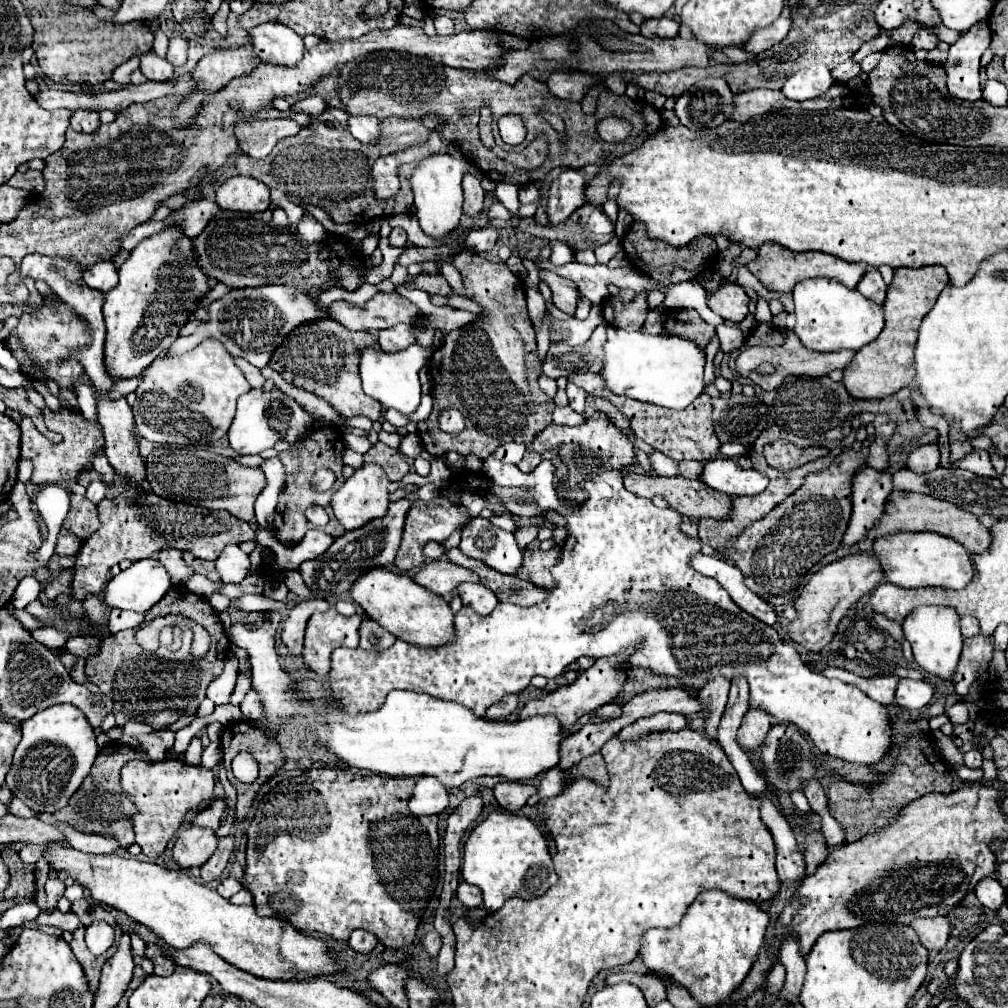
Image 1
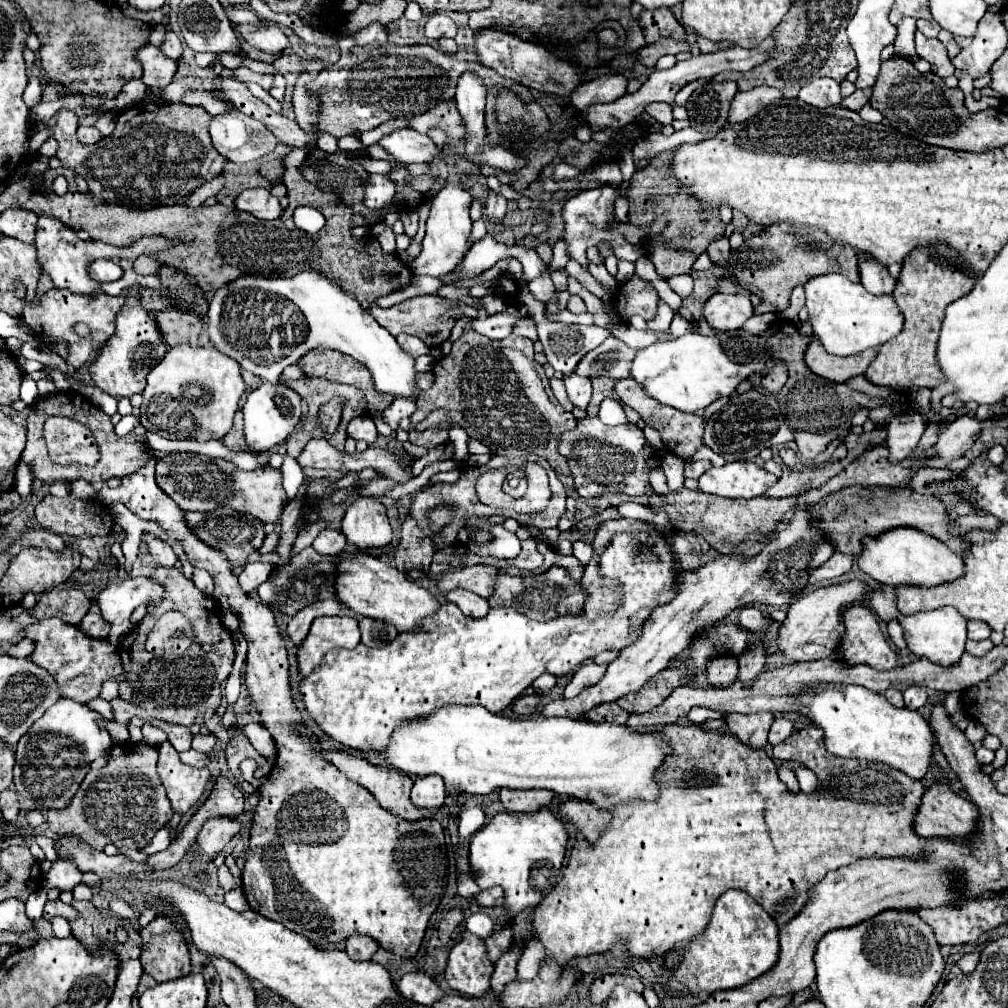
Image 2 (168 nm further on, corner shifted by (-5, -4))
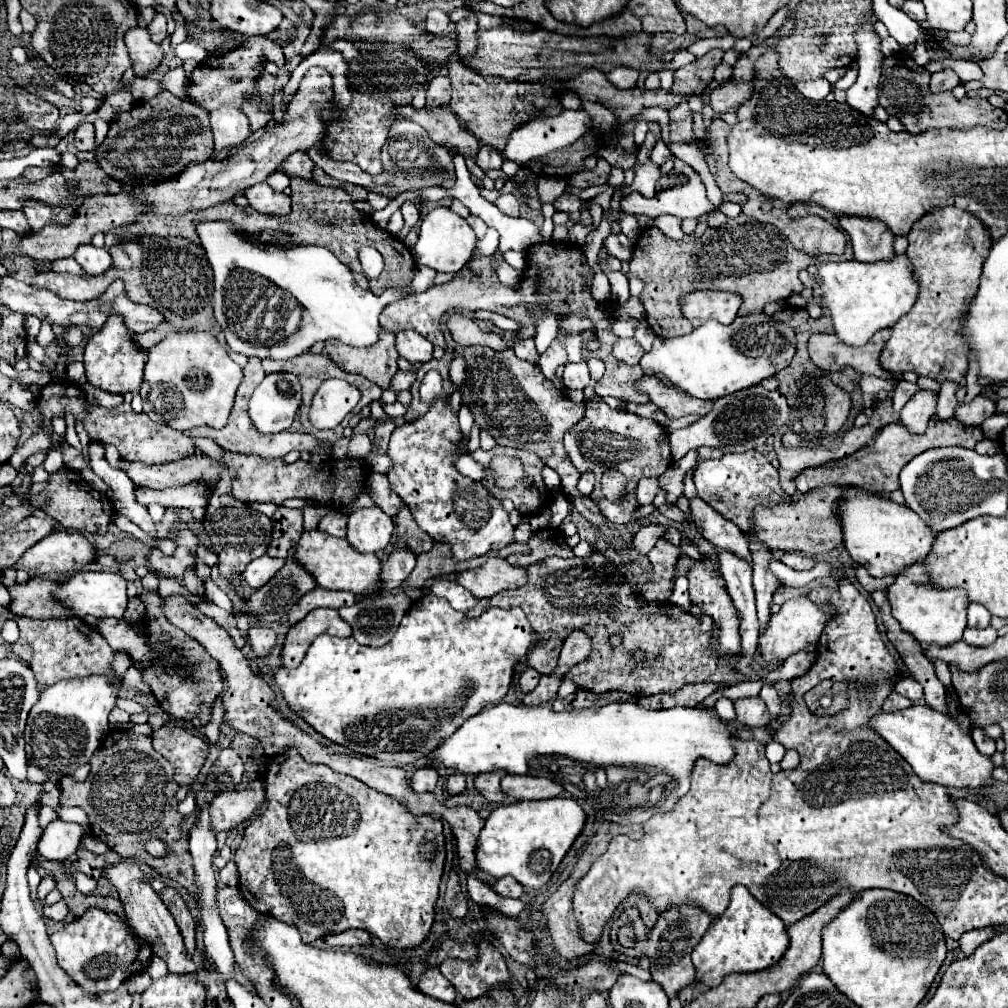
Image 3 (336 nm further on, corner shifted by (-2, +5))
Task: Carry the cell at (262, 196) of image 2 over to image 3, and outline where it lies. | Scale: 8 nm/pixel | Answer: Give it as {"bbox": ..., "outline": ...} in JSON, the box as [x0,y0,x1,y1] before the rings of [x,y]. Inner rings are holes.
{"bbox":[245,182,291,216],"outline":[[[259,182],[251,188],[247,188],[245,196],[247,196],[249,204],[261,214],[285,216],[291,212],[291,198],[283,192],[275,192],[267,182]]]}

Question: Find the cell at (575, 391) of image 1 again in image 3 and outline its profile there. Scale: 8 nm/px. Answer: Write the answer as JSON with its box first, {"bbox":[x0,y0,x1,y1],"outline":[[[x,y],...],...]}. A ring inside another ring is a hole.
{"bbox":[563,362,589,390],"outline":[[[577,362],[577,364],[565,364],[565,372],[563,372],[563,382],[565,388],[569,390],[583,390],[589,384],[589,370],[587,370],[587,362]]]}

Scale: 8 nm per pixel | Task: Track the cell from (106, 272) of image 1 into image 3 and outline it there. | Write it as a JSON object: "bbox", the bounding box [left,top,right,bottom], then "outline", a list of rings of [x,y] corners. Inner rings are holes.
{"bbox":[73,244,111,276],"outline":[[[81,244],[81,246],[77,246],[73,258],[91,276],[103,274],[105,270],[111,268],[111,256],[109,256],[109,252],[105,248],[95,248],[93,244]]]}

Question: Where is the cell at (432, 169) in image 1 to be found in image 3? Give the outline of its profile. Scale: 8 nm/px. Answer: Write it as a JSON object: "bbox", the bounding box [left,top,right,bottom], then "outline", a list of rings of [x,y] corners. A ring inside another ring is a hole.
{"bbox":[413,206,477,272],"outline":[[[439,206],[433,212],[429,212],[427,216],[423,216],[421,230],[419,230],[419,240],[413,248],[413,256],[415,256],[417,264],[429,266],[435,272],[459,272],[471,260],[475,242],[477,242],[475,232],[467,224],[467,220],[457,216],[449,208]]]}

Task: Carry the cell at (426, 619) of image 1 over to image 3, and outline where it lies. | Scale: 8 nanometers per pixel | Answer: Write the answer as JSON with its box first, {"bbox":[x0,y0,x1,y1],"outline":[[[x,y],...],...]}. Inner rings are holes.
{"bbox":[297,530,381,596],"outline":[[[309,530],[303,532],[297,540],[297,560],[309,568],[309,574],[317,580],[321,588],[327,590],[349,590],[355,596],[363,596],[377,580],[381,572],[381,560],[375,554],[361,554],[355,548],[349,546],[345,538],[333,538],[321,530]]]}

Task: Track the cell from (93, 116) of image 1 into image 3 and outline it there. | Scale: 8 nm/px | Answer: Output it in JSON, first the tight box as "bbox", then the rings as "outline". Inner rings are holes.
{"bbox":[75,122,95,152],"outline":[[[83,122],[75,130],[75,148],[81,152],[91,152],[95,148],[95,128],[91,122]]]}

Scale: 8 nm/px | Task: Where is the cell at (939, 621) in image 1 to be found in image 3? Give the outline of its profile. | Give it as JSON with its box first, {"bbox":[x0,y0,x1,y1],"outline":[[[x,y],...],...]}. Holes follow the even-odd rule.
{"bbox":[887,562,967,646],"outline":[[[917,562],[905,568],[905,572],[899,572],[895,582],[887,590],[887,598],[893,608],[893,616],[899,620],[901,628],[913,634],[921,644],[947,646],[959,642],[963,630],[967,628],[967,592],[961,588],[935,588],[929,580],[929,572],[925,572],[923,562]]]}

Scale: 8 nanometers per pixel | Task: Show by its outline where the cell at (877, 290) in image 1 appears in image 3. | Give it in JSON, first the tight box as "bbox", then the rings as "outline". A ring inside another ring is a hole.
{"bbox":[839,216,895,262],"outline":[[[839,216],[839,224],[853,242],[855,260],[879,262],[889,260],[895,254],[895,236],[879,220],[865,220],[861,216]]]}

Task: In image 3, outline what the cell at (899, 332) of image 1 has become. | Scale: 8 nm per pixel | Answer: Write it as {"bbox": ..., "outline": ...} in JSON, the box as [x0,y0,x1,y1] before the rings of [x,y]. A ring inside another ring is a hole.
{"bbox":[881,206,993,382],"outline":[[[953,206],[937,208],[937,212],[919,218],[907,238],[907,256],[915,266],[921,292],[913,308],[891,328],[891,338],[881,352],[881,364],[897,376],[913,370],[937,382],[961,382],[967,374],[969,352],[965,336],[961,336],[961,324],[965,312],[969,312],[969,300],[977,294],[983,260],[989,256],[993,240],[973,214]]]}

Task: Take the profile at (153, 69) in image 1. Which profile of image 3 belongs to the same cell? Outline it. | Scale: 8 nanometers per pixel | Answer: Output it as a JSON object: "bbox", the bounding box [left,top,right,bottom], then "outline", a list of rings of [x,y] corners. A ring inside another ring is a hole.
{"bbox":[125,28,163,76],"outline":[[[131,28],[125,34],[125,44],[129,48],[131,66],[135,70],[135,76],[149,76],[161,62],[163,50],[159,44],[155,44],[149,38],[147,28]]]}

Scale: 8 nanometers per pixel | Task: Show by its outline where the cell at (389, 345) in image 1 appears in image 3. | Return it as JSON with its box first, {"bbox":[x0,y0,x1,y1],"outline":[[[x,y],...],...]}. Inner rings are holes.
{"bbox":[397,330,433,364],"outline":[[[403,330],[397,334],[397,350],[411,364],[427,362],[433,352],[433,344],[413,330]]]}

